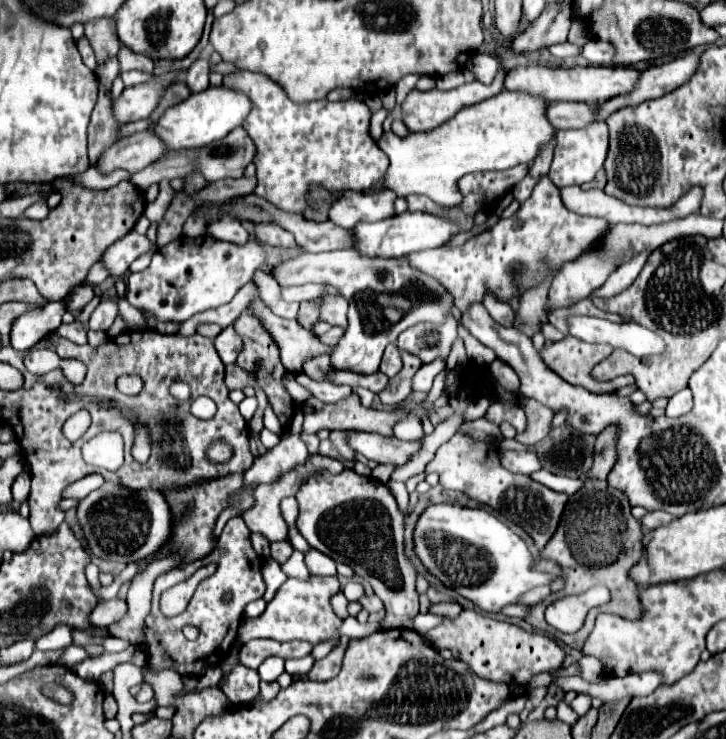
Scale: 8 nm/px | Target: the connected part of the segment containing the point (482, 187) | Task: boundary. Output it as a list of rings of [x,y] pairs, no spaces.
[[[520,164],[502,172],[476,172],[460,178],[458,190],[462,192],[462,204],[458,204],[460,214],[454,218],[460,222],[462,232],[468,232],[474,226],[474,214],[478,208],[492,208],[490,204],[498,202],[504,192],[512,190],[526,174],[528,166]]]

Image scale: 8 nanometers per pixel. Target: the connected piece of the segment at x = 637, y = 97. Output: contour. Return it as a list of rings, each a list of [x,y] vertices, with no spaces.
[[[688,52],[682,58],[676,58],[662,66],[652,66],[652,68],[644,70],[642,80],[638,82],[638,86],[634,88],[632,94],[616,96],[616,98],[610,98],[608,102],[604,102],[604,106],[600,108],[602,110],[600,120],[606,120],[618,108],[636,106],[636,104],[644,102],[646,98],[648,100],[660,98],[660,96],[672,92],[674,88],[686,84],[690,80],[690,76],[694,76],[694,72],[698,72],[698,60],[700,60],[700,56],[696,52]]]

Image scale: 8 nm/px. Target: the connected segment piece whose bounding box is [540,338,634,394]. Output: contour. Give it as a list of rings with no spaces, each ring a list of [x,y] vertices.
[[[564,338],[562,342],[554,342],[550,346],[544,346],[540,350],[540,356],[542,360],[546,362],[546,366],[556,372],[558,376],[562,376],[562,380],[566,380],[568,384],[572,386],[582,386],[586,388],[588,392],[594,392],[594,394],[602,394],[602,392],[614,392],[618,388],[624,388],[624,386],[630,386],[634,384],[634,378],[616,378],[612,382],[598,382],[592,378],[592,368],[594,364],[602,362],[604,358],[608,358],[612,354],[610,346],[608,344],[588,344],[588,342],[582,342],[578,338]]]

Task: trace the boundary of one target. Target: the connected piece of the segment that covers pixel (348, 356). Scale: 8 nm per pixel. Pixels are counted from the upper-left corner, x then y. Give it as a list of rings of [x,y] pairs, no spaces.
[[[356,248],[336,250],[324,254],[304,252],[298,258],[282,262],[274,268],[274,278],[280,286],[300,286],[306,282],[332,284],[340,296],[350,302],[348,328],[332,354],[332,366],[338,370],[350,370],[356,374],[378,372],[384,348],[396,342],[396,336],[418,322],[442,324],[446,316],[452,316],[454,300],[438,280],[410,268],[408,256],[380,258],[360,254]]]

